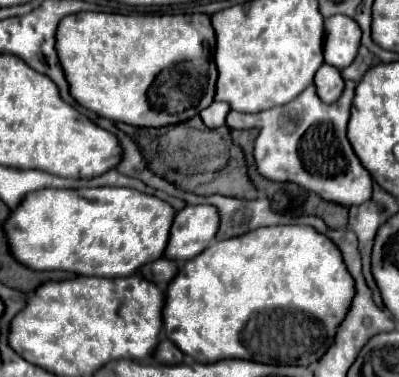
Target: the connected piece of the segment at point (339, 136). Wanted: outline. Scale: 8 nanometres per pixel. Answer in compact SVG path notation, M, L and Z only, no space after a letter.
M347 81L343 95L335 103L323 103L309 85L299 97L281 107L273 107L255 115L259 135L255 139L255 163L263 177L271 181L291 181L309 191L315 191L325 201L339 205L361 205L371 197L373 179L357 159L347 139L347 121L355 93L353 81Z

